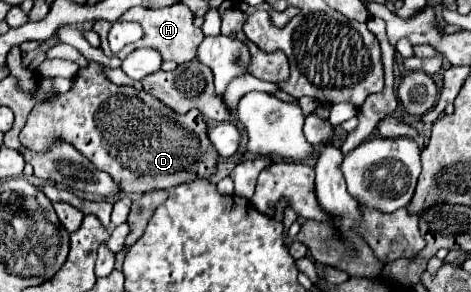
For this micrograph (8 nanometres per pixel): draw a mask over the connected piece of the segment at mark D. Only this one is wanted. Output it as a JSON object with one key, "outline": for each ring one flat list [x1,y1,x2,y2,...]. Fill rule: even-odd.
{"outline":[[91,63,81,69,69,93,55,97,53,101,39,103,27,115,27,123,19,133,19,141,33,151,47,151,55,139,65,139,73,143,77,151,81,151,99,171,105,171,113,177,119,191,123,193,145,193,151,189,171,189,175,185,183,185,193,179,211,177,217,171,219,153,207,135,207,123,203,121,197,109,187,111,185,115,175,113,167,105,163,105,157,97,139,91,129,85,115,85,103,73,101,65]]}

